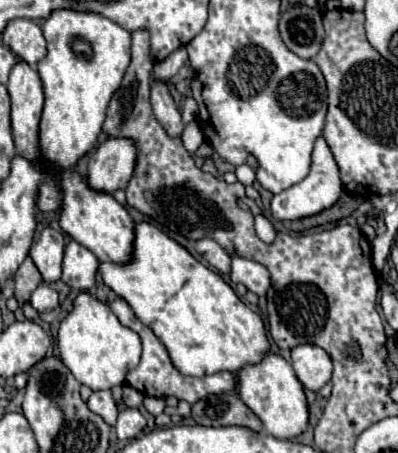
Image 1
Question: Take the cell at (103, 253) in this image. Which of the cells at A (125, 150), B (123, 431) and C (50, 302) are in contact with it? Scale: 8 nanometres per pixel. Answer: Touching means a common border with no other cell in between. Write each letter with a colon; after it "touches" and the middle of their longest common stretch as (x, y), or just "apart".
A: touches (94, 189)
B: apart
C: apart

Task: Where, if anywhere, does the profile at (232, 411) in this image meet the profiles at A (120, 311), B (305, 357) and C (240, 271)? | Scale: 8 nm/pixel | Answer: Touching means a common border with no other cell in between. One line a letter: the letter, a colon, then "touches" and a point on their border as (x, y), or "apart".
A: touches (213, 394)
B: apart
C: apart

